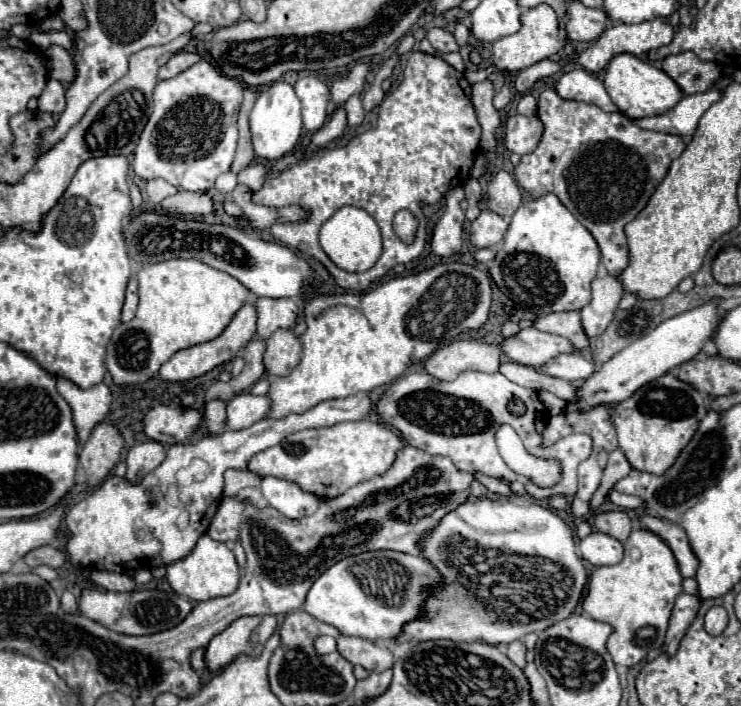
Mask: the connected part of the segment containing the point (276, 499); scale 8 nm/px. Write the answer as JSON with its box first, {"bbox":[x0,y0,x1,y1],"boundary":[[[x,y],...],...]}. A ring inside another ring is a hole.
{"bbox":[261,477,321,519],"boundary":[[[265,477],[261,481],[261,493],[273,509],[277,509],[281,515],[289,519],[313,515],[321,503],[319,497],[305,493],[303,489],[299,489],[299,485],[277,477]]]}

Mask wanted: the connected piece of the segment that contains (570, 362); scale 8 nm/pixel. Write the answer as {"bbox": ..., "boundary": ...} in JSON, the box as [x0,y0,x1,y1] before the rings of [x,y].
{"bbox":[541,355,595,381],"boundary":[[[559,355],[551,359],[541,371],[567,381],[585,381],[595,373],[595,367],[583,355]]]}

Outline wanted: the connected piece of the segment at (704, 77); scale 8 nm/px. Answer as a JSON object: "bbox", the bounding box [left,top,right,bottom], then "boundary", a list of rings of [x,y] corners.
{"bbox":[663,51,721,95],"boundary":[[[691,51],[669,55],[663,61],[663,71],[683,89],[685,95],[705,93],[721,77],[721,69],[715,63],[701,61]]]}

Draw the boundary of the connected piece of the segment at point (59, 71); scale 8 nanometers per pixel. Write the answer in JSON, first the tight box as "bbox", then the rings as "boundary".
{"bbox":[47,45,75,83],"boundary":[[[51,45],[47,51],[47,67],[49,67],[49,75],[57,81],[63,83],[71,83],[75,79],[75,63],[69,51],[65,51],[63,47]]]}

